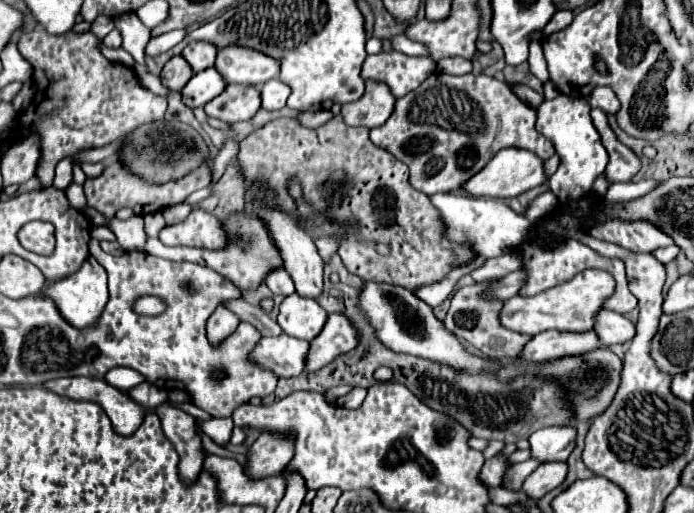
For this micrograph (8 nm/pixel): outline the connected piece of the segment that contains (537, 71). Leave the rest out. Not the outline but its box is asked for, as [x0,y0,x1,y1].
[529,42,549,82]

